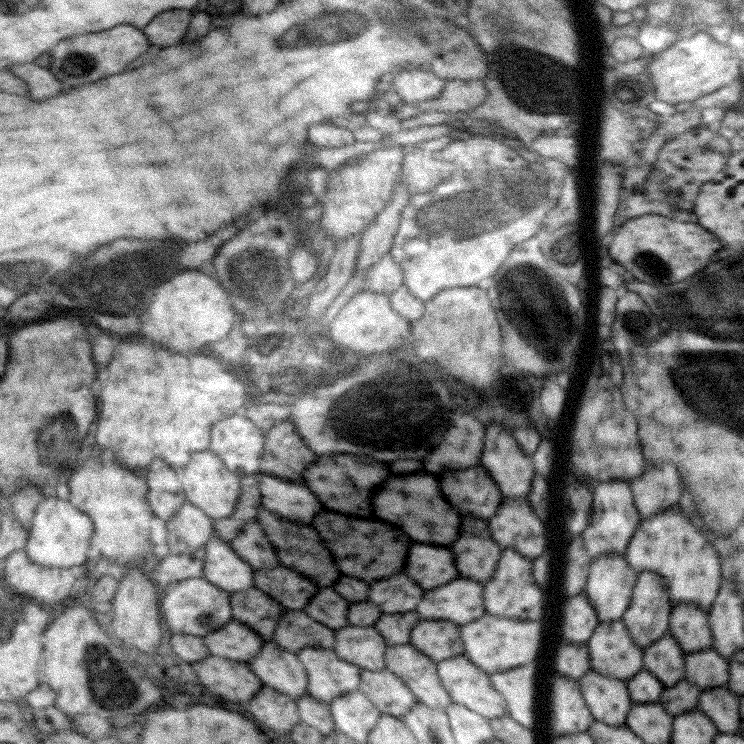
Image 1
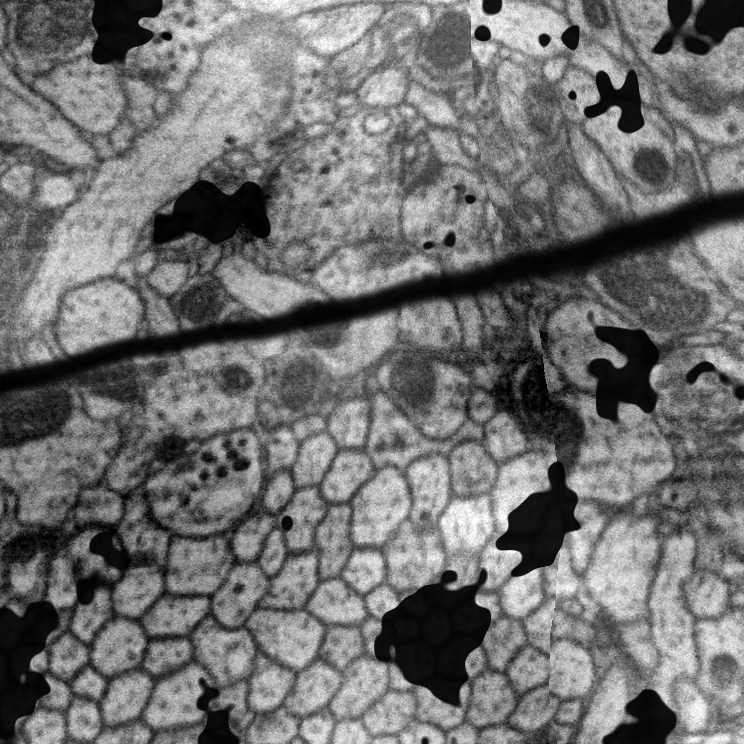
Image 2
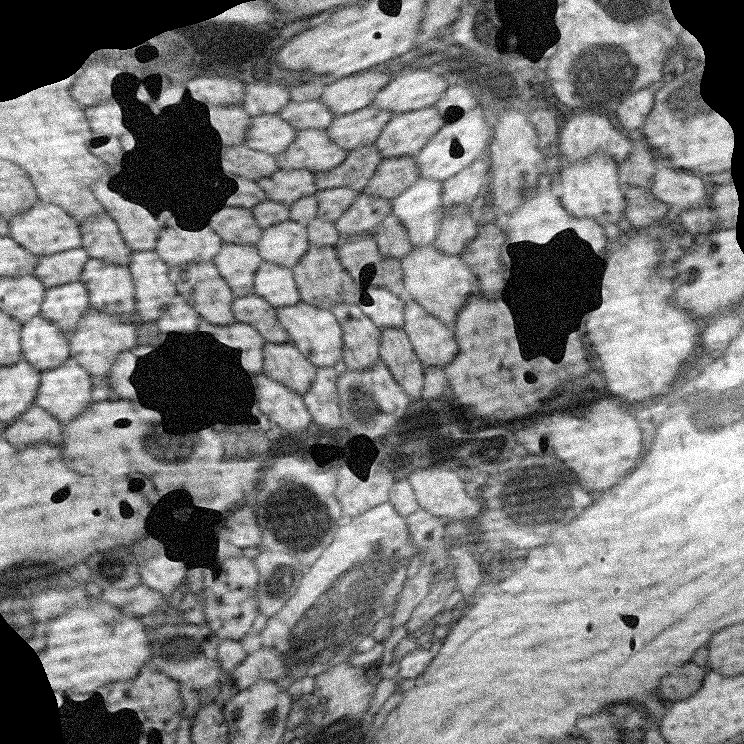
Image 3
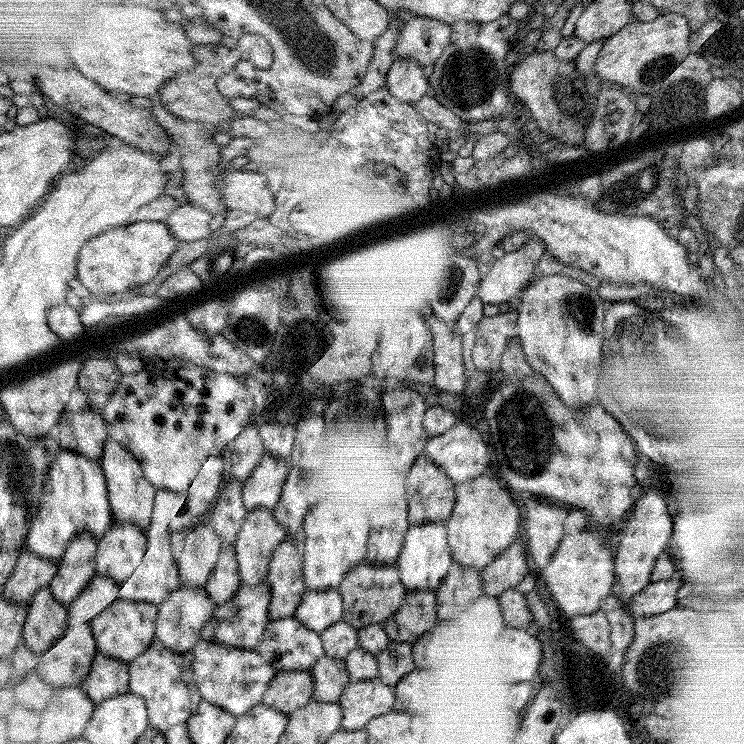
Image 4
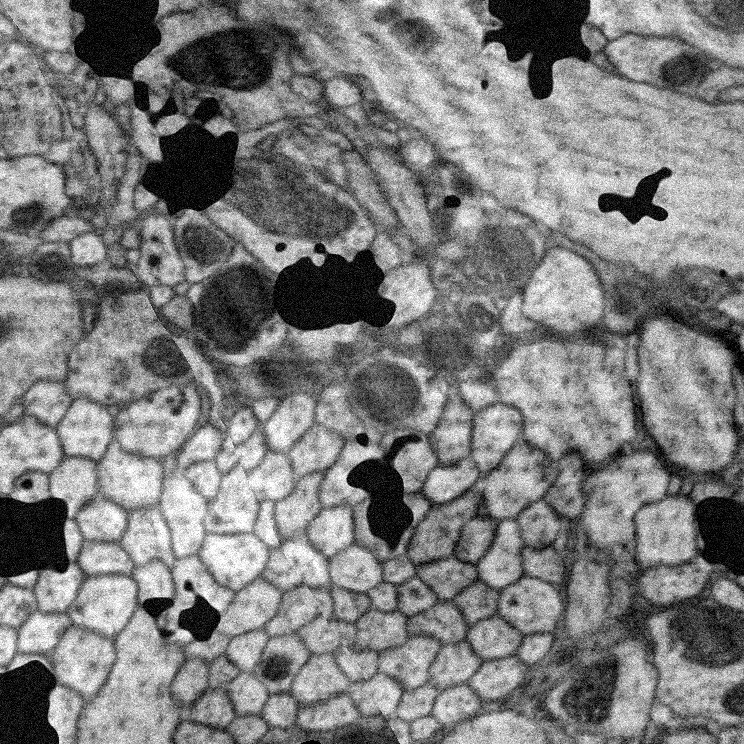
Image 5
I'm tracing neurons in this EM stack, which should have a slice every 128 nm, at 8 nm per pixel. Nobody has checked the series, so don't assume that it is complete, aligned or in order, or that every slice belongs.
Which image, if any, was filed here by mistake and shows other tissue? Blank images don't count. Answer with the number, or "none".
none

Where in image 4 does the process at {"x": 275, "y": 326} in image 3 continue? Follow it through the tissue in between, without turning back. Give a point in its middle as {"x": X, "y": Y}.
{"x": 284, "y": 573}

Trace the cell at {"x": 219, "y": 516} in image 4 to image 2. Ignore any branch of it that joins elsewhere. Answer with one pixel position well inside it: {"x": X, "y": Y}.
{"x": 276, "y": 494}

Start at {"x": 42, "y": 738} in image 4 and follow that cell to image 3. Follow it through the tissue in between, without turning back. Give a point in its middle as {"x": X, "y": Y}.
{"x": 5, "y": 258}

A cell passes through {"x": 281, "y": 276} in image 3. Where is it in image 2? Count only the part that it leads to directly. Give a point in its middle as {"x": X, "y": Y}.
{"x": 363, "y": 569}

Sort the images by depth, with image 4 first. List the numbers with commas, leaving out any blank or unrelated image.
4, 2, 1, 5, 3

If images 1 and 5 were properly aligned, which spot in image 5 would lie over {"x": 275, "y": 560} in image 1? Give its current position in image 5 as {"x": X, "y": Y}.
{"x": 453, "y": 558}

